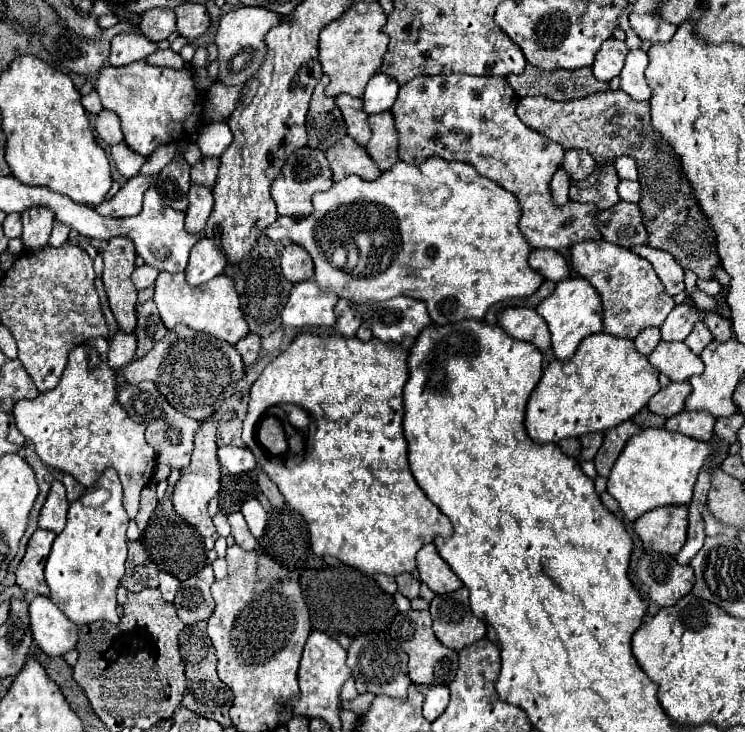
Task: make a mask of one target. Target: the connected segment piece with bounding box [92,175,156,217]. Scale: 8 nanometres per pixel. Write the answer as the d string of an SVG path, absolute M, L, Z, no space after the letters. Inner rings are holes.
M136 175L136 177L128 179L128 183L110 201L104 201L92 209L96 209L100 215L106 215L106 217L138 215L142 211L142 195L154 183L156 183L156 177Z

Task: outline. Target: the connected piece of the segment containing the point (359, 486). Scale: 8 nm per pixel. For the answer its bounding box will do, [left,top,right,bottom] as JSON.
[242,333,452,575]

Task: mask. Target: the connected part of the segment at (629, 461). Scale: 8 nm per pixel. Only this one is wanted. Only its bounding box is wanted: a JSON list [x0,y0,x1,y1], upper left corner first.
[608,429,714,521]

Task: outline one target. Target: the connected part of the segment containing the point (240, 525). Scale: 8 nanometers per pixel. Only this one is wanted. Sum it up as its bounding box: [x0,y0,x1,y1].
[228,513,256,551]

